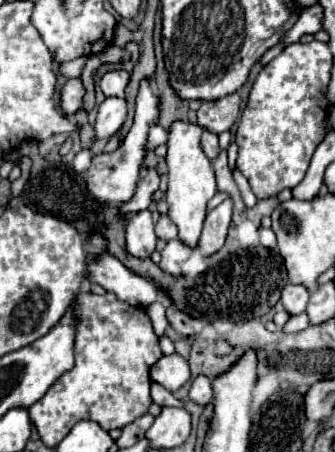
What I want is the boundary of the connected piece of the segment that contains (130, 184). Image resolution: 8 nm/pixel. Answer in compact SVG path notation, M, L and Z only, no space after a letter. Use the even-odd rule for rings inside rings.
M145 77L141 81L139 87L139 95L137 95L137 109L135 109L135 119L133 125L129 129L129 133L125 135L121 147L113 153L101 153L95 155L91 161L91 167L85 175L87 181L87 189L91 193L91 197L99 203L99 205L123 205L127 203L135 189L137 189L137 181L139 181L139 171L143 167L143 159L145 159L145 145L147 145L147 133L151 129L153 123L157 123L159 119L159 105L161 105L161 97L155 95L153 91L155 87L155 79Z

